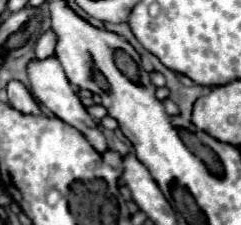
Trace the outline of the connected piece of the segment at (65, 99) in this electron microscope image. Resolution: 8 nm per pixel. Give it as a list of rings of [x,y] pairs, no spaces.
[[[49,57],[49,59],[43,59],[43,61],[35,59],[35,61],[31,61],[31,63],[27,65],[27,73],[29,73],[29,81],[31,81],[31,91],[33,91],[33,95],[35,95],[55,117],[59,117],[61,121],[65,121],[65,123],[69,123],[71,127],[79,129],[79,131],[87,137],[87,141],[91,143],[91,147],[93,147],[95,151],[105,153],[105,151],[107,151],[105,135],[101,133],[101,129],[97,127],[97,123],[93,121],[93,117],[85,111],[83,103],[81,103],[79,97],[77,97],[77,91],[71,87],[71,83],[69,83],[67,77],[65,77],[65,73],[63,73],[63,69],[61,69],[61,63],[59,63],[55,57]]]

